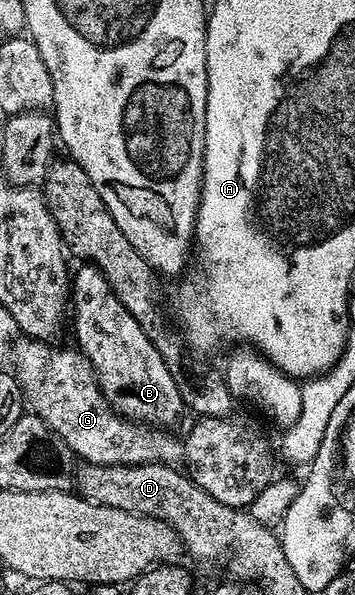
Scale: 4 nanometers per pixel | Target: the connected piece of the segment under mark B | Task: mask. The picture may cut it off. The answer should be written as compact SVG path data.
M80 265L80 268L75 268L74 278L70 283L70 301L76 307L76 343L80 346L80 351L85 355L87 366L91 367L96 373L96 379L100 382L100 394L104 396L105 401L112 406L112 410L123 415L125 419L155 427L157 429L172 429L172 426L180 419L180 414L185 414L186 408L182 401L182 393L178 393L178 384L176 379L170 373L170 369L166 369L166 361L162 361L162 353L158 353L158 349L154 349L154 345L150 341L150 337L146 337L146 333L142 329L142 325L130 313L130 309L126 309L126 305L122 305L122 301L118 301L118 297L114 293L114 289L110 289L110 281L106 281L106 277L96 267L91 265Z

